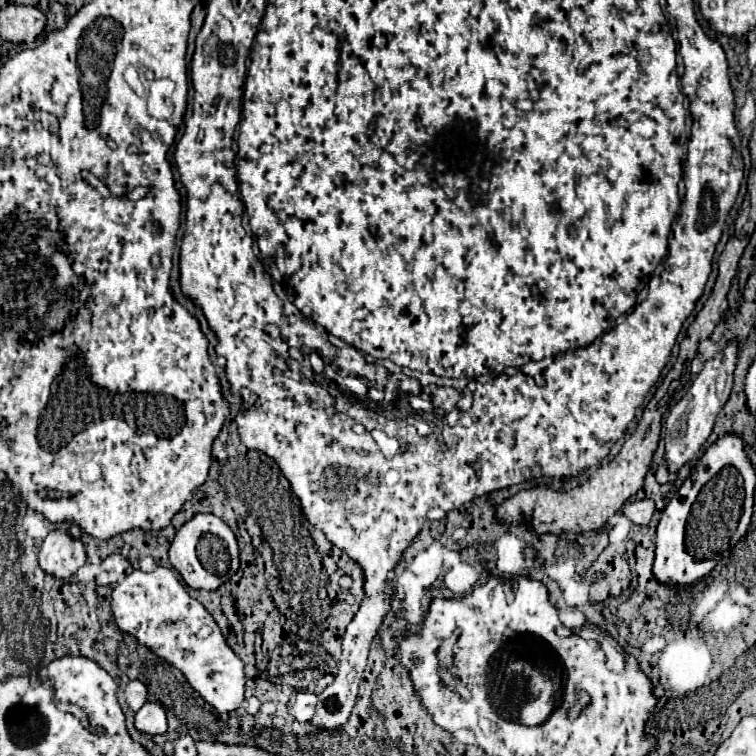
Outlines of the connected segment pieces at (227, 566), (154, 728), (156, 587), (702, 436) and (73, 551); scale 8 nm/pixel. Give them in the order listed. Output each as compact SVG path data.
M194 515L174 537L168 551L172 567L182 575L188 587L216 591L240 569L240 549L232 529L216 515Z
M146 703L135 714L134 724L136 729L142 733L150 733L150 735L168 733L166 712L164 707L160 707L160 703Z
M172 569L128 573L112 591L112 613L120 631L136 637L160 659L182 671L186 681L218 713L232 713L240 707L246 683L244 663L226 643L212 613L186 593Z
M734 339L724 349L720 349L714 359L708 359L704 363L702 371L692 381L692 387L688 389L688 393L670 409L666 419L666 437L664 437L666 465L670 471L678 471L682 465L696 459L696 453L712 433L716 415L720 413L720 409L730 397L738 355L740 355L740 345L738 345L738 339Z
M52 531L40 547L38 563L48 575L56 579L68 579L86 563L86 551L82 541L60 531Z

